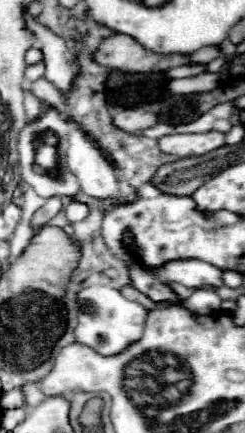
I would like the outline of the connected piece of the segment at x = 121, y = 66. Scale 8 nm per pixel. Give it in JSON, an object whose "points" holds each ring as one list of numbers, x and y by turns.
{"points":[[111,34,91,54,91,60,95,60,97,64,109,70,121,70,129,74,149,74,149,72,165,72,167,68,181,66,187,62,187,56,149,54,149,50,137,46,133,38,125,34]]}

